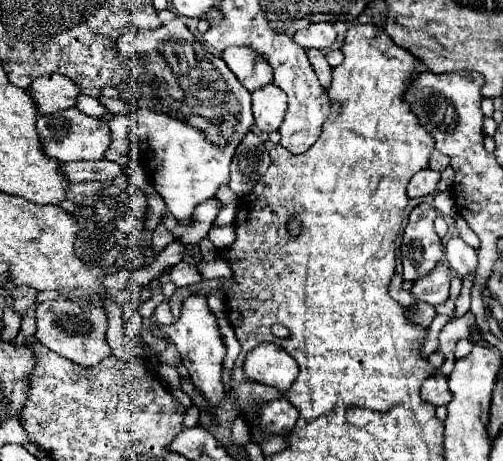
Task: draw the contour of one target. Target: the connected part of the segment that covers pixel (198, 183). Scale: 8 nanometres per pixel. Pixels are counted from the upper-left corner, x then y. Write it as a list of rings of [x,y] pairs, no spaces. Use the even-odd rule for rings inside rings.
[[[180,17],[162,23],[162,27],[156,31],[126,33],[116,41],[116,47],[124,59],[138,59],[140,55],[146,55],[150,63],[144,73],[134,73],[128,79],[128,83],[136,85],[130,89],[136,99],[136,107],[132,111],[136,127],[130,131],[132,157],[139,160],[146,154],[145,166],[152,173],[156,193],[164,197],[170,213],[180,225],[192,225],[196,205],[216,197],[218,189],[230,183],[230,163],[236,153],[236,145],[240,145],[242,137],[254,125],[250,93],[240,85],[222,57],[204,49],[204,45],[188,31]],[[190,117],[196,117],[198,121],[208,119],[212,127],[194,127],[190,125]]]

